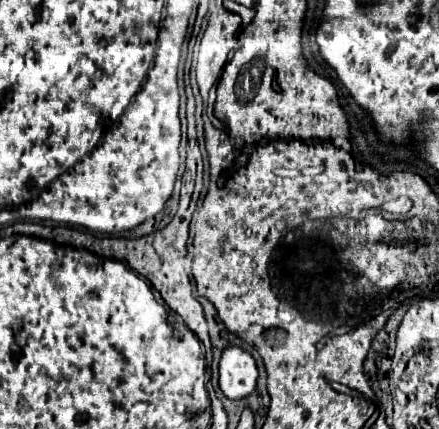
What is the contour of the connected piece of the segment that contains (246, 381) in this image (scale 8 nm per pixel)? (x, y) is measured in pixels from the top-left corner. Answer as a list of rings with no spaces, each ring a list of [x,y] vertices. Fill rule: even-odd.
[[[228,346],[220,358],[220,388],[230,400],[242,400],[256,388],[256,362],[240,346]]]

